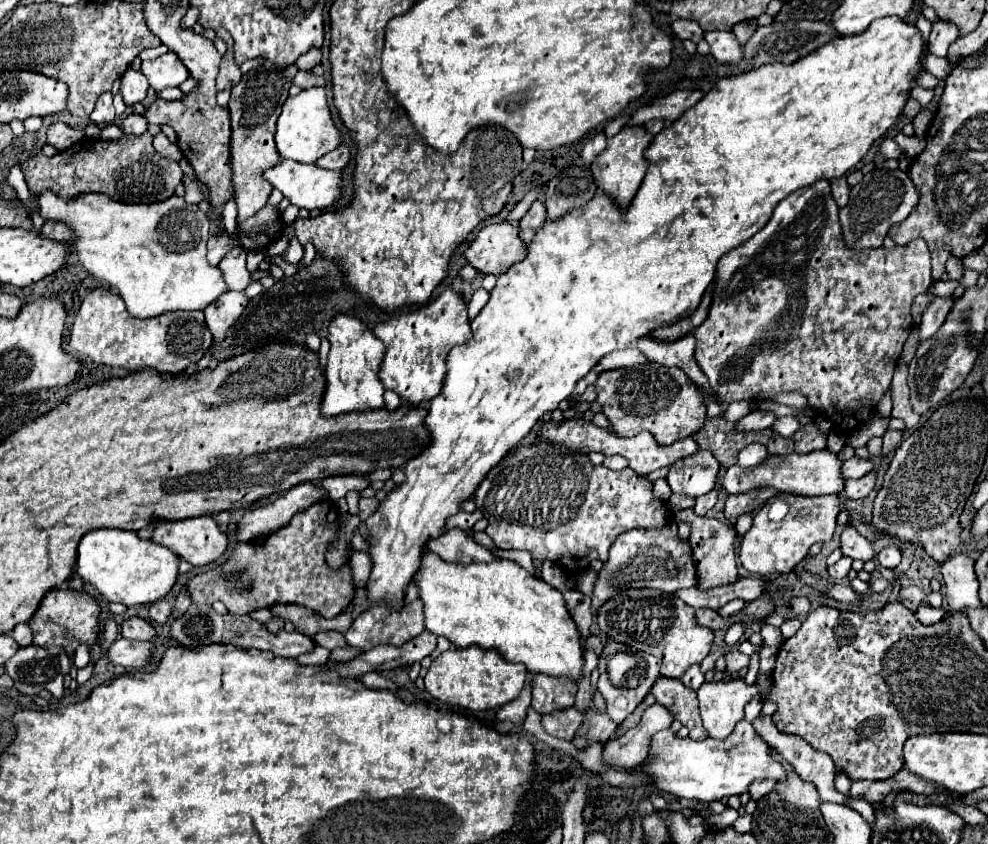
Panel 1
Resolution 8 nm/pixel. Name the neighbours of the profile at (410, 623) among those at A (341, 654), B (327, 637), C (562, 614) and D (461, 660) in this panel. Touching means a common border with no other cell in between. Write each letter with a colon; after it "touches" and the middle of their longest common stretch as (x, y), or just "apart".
A: touches (357, 647)
B: touches (345, 640)
C: touches (423, 613)
D: apart

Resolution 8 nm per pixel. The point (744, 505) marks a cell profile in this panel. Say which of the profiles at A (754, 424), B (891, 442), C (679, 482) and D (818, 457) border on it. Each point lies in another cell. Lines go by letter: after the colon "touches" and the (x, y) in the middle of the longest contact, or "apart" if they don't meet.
A: apart
B: apart
C: apart
D: touches (755, 489)

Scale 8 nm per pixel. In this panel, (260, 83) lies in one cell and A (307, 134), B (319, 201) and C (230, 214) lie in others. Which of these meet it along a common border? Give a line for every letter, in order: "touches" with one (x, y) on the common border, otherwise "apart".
A: touches (275, 129)
B: touches (266, 170)
C: touches (237, 209)

